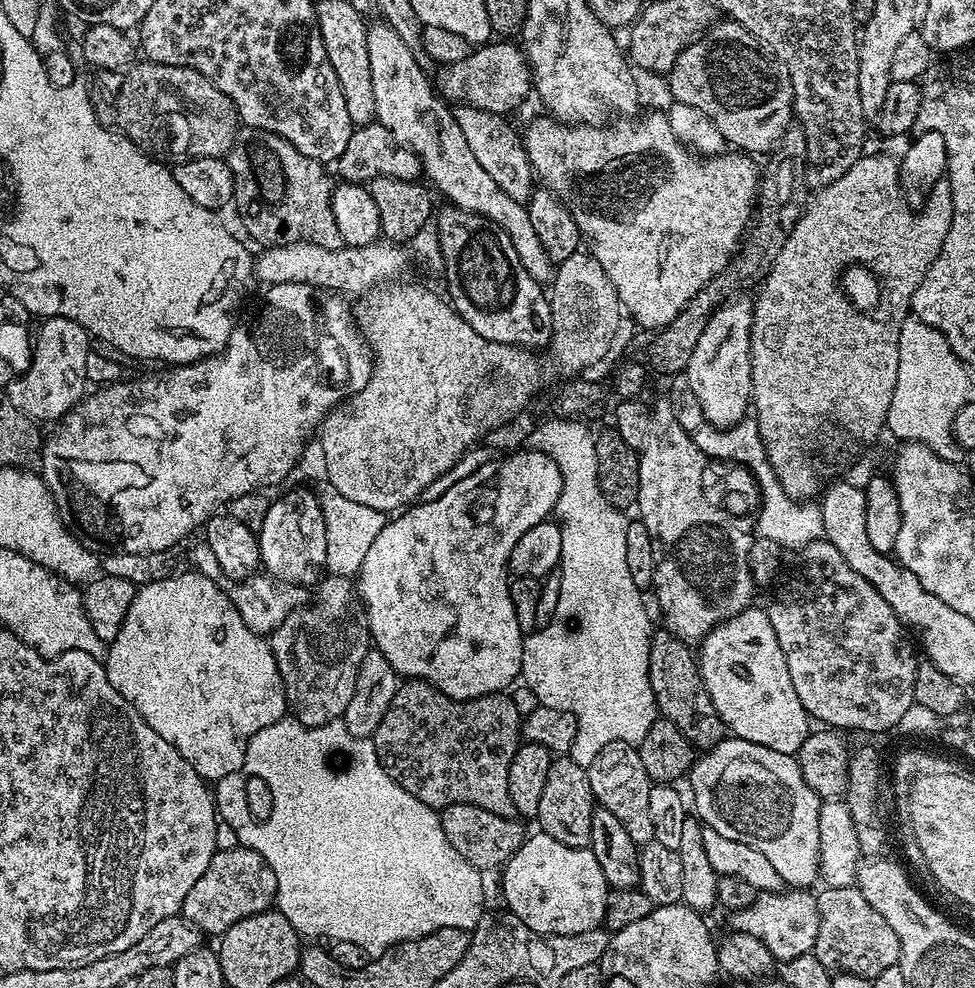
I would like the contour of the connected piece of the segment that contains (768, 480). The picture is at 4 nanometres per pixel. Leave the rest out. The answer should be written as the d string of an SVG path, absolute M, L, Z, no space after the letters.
M742 419L729 428L716 428L713 424L705 422L697 432L692 433L692 437L698 450L702 450L702 454L711 456L713 460L726 460L741 465L751 472L760 488L760 513L755 516L755 535L759 539L768 540L784 550L802 550L810 542L821 539L816 532L816 515L820 513L819 503L792 500L786 494L786 490L782 490L768 461L764 440L760 436L760 428L756 425L755 419Z

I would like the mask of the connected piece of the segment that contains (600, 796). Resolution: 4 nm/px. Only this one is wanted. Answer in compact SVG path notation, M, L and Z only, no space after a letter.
M610 742L610 746L602 749L587 769L595 803L610 810L610 814L626 826L626 834L630 834L637 846L653 843L656 835L654 821L650 818L650 790L654 782L646 774L646 766L642 766L639 751L626 742Z

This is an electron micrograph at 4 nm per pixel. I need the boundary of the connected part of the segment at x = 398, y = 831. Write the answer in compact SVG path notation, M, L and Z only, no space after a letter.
M285 718L268 724L262 730L258 730L258 734L254 734L248 743L246 750L246 758L242 762L240 769L234 774L226 774L226 778L215 781L214 784L214 799L216 801L216 811L219 819L228 823L228 828L237 836L239 843L243 847L254 850L263 858L270 866L270 870L274 870L274 878L276 879L276 903L275 907L284 917L290 922L290 926L294 926L294 930L299 932L301 937L308 936L324 936L328 940L341 940L342 942L354 942L358 946L362 946L362 950L366 950L369 958L380 956L387 948L394 944L403 944L405 940L417 940L419 936L425 936L431 932L437 932L443 928L462 928L471 930L476 927L476 924L484 917L486 905L484 905L484 880L481 869L470 866L470 862L466 862L466 858L462 858L462 854L458 854L458 850L454 850L454 846L450 846L450 842L446 842L446 834L442 834L442 822L440 821L439 811L430 806L426 806L426 802L418 802L418 798L414 798L414 794L410 794L402 786L398 786L398 782L394 782L394 778L390 778L390 774L380 765L380 759L376 753L376 747L372 739L366 736L355 736L346 730L343 719L332 720L329 724L322 726L306 726L301 720L295 718Z

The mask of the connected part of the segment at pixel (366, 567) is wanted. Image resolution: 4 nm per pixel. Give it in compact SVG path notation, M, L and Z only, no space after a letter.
M525 447L524 452L512 452L501 460L492 460L481 468L473 470L469 476L453 479L452 485L436 500L424 500L413 503L399 514L393 515L382 526L378 538L370 546L370 551L362 562L354 583L364 604L364 613L368 619L368 634L375 651L380 652L394 666L397 677L409 680L424 680L433 684L442 694L455 700L473 700L479 696L494 696L511 689L517 683L524 667L525 633L518 626L518 614L514 614L514 602L510 602L510 573L508 556L514 550L514 542L534 526L545 523L553 515L558 494L562 494L562 474L554 462L544 452Z

